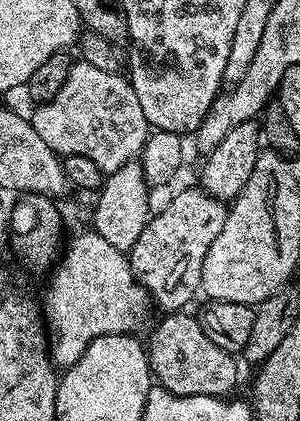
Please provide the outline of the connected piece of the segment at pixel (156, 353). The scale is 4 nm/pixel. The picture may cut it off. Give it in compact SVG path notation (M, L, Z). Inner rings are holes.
M170 312L154 330L148 341L150 373L157 385L174 394L188 396L230 396L238 386L238 361L233 354L224 352L204 336L204 328L197 317L190 312Z

